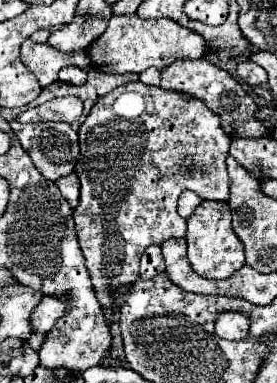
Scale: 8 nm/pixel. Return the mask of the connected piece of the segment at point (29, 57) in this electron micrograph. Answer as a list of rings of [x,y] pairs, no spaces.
[[[25,40],[21,46],[23,64],[37,76],[39,84],[45,88],[57,80],[57,74],[63,66],[77,66],[81,70],[89,70],[89,58],[85,50],[75,50],[65,54],[51,44],[35,44],[33,40]]]

